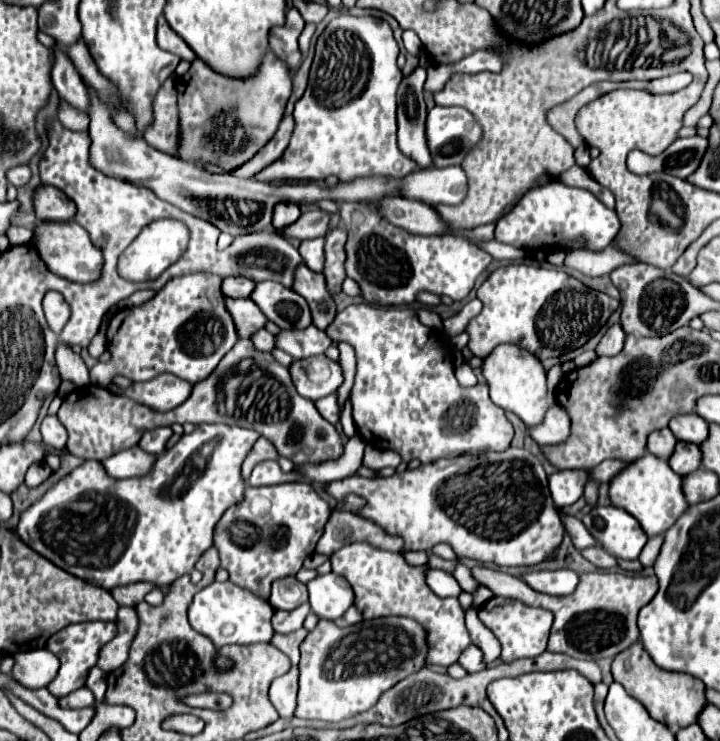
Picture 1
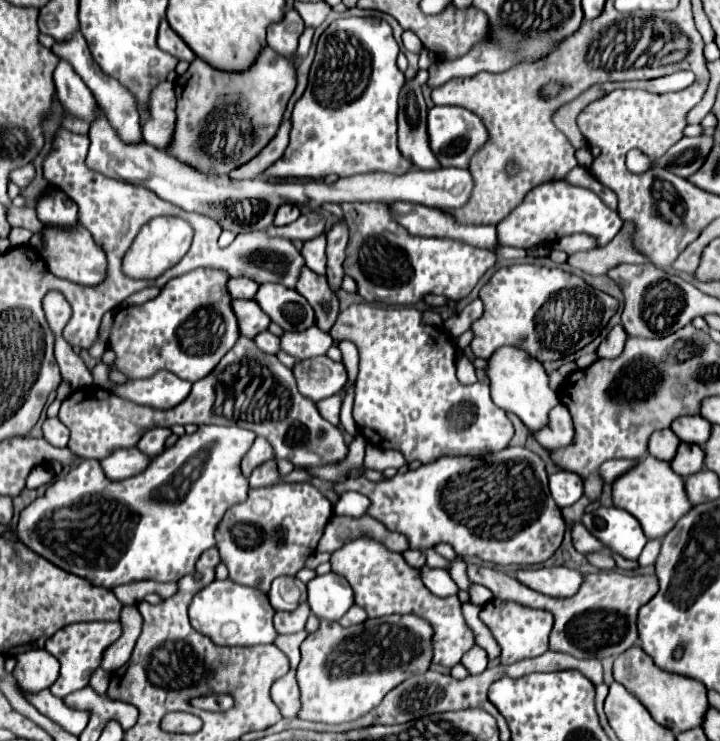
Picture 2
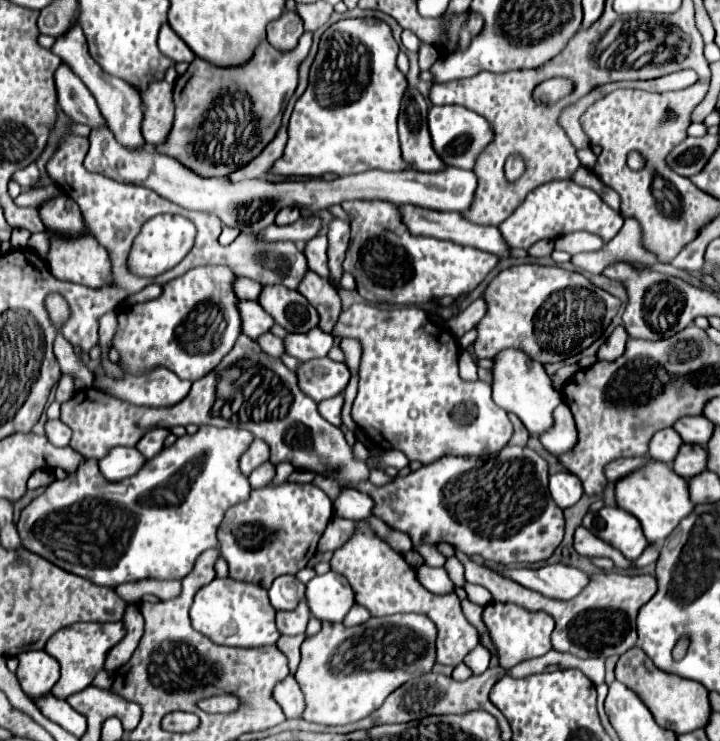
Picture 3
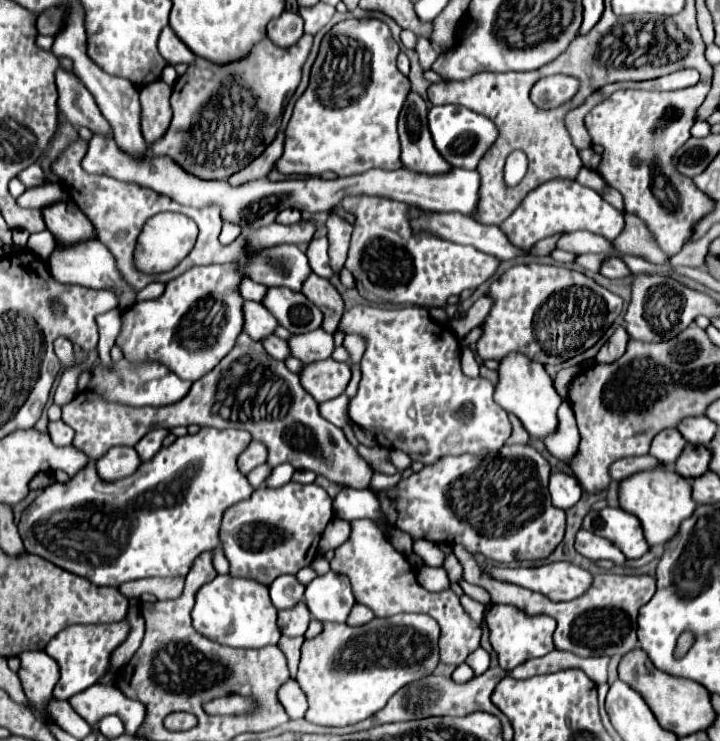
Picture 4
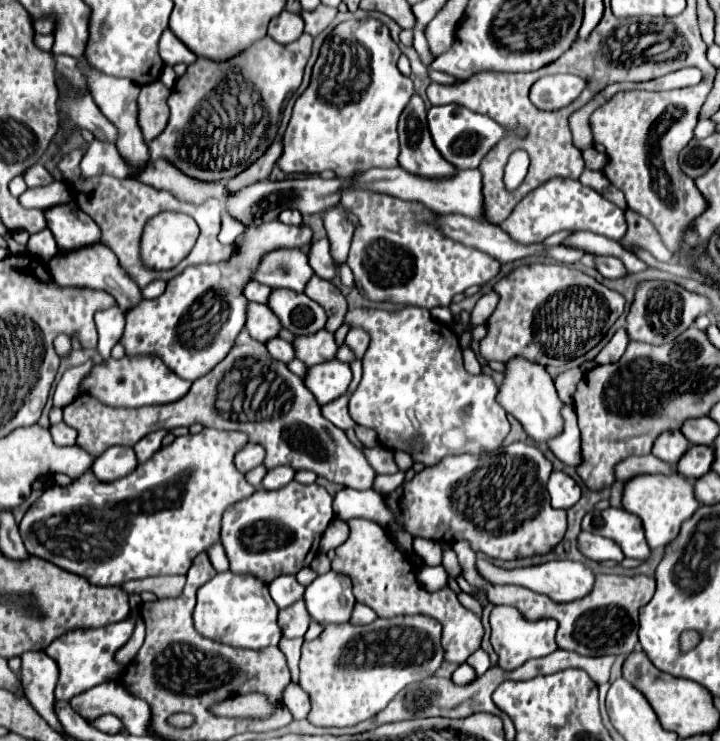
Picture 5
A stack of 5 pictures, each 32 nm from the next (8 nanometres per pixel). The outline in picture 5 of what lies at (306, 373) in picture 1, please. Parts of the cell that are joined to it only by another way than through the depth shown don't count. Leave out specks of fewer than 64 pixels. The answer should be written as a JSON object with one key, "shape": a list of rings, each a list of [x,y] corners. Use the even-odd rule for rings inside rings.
{"shape":[[[330,360],[318,366],[308,368],[306,374],[306,388],[316,396],[320,404],[328,404],[348,392],[348,386],[352,382],[352,370],[346,362]]]}

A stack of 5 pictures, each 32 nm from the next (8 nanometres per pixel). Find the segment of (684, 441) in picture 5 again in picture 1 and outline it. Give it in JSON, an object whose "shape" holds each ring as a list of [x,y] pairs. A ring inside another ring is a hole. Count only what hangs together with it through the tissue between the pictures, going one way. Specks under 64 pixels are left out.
{"shape":[[[670,428],[656,430],[648,436],[648,452],[662,460],[668,460],[672,456],[676,444],[678,444],[678,440],[676,440],[676,436],[672,436]]]}

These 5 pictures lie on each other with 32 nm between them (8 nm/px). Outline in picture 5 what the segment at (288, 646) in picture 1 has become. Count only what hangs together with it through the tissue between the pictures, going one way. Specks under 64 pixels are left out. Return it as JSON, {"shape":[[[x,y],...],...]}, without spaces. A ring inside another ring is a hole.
{"shape":[[[282,638],[280,640],[280,650],[282,650],[282,654],[288,660],[288,666],[290,666],[290,672],[292,672],[292,682],[294,684],[298,684],[298,678],[300,678],[298,660],[300,660],[300,646],[302,646],[302,642],[304,642],[302,638],[294,638],[294,640]]]}

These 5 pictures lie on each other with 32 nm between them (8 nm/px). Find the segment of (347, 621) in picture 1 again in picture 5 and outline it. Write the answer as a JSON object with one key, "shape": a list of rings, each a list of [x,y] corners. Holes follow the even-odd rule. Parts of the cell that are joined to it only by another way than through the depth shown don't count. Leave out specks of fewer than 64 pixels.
{"shape":[[[356,604],[354,606],[354,612],[352,612],[352,618],[350,618],[350,622],[352,624],[370,624],[372,620],[376,620],[378,616],[376,616],[376,612],[372,610],[372,608],[368,608],[368,606],[364,606],[364,604]]]}

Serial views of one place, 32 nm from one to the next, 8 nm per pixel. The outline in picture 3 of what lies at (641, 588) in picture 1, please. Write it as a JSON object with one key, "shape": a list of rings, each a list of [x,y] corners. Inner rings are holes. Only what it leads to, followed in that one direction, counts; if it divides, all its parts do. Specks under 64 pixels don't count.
{"shape":[[[456,550],[456,558],[464,564],[466,582],[484,586],[494,602],[512,602],[528,612],[548,612],[556,620],[556,628],[552,632],[552,648],[560,652],[570,652],[580,658],[592,656],[622,656],[636,644],[636,616],[640,606],[644,606],[658,590],[654,576],[622,576],[614,572],[600,572],[590,576],[590,584],[572,600],[552,600],[542,596],[540,592],[528,590],[512,580],[504,580],[504,576],[496,576],[496,572],[476,564],[472,558],[464,556],[464,552]]]}

